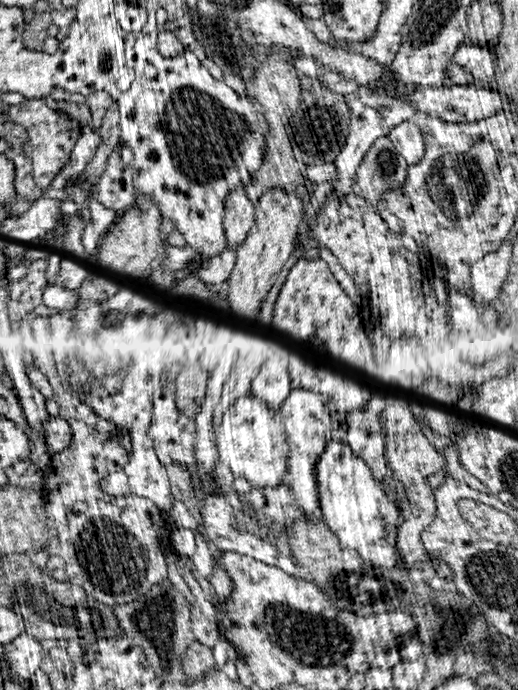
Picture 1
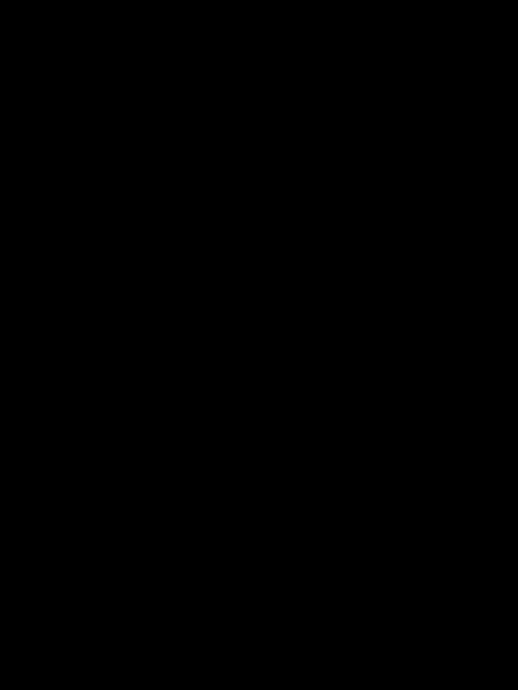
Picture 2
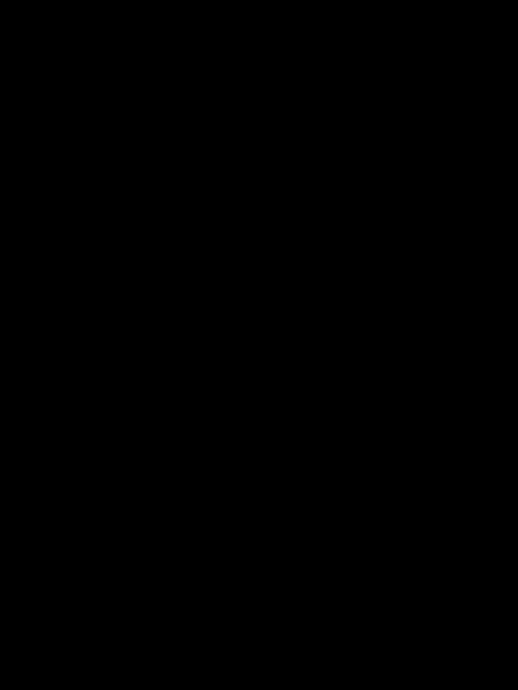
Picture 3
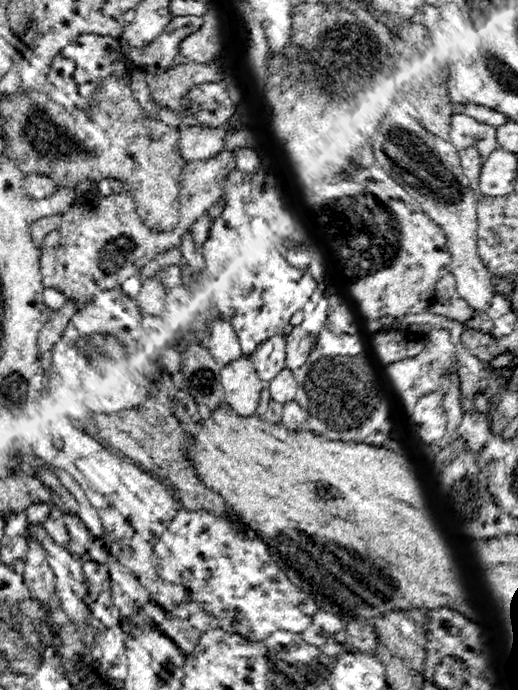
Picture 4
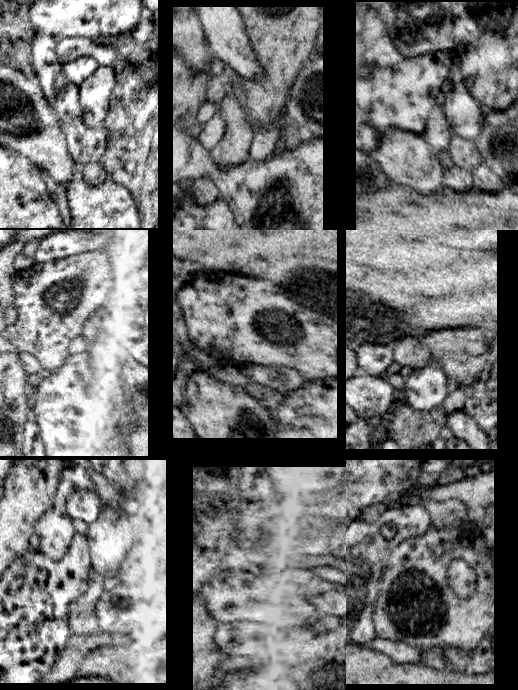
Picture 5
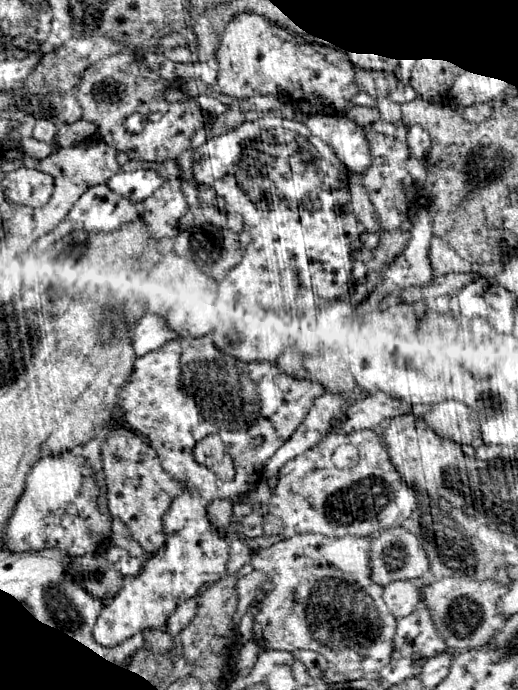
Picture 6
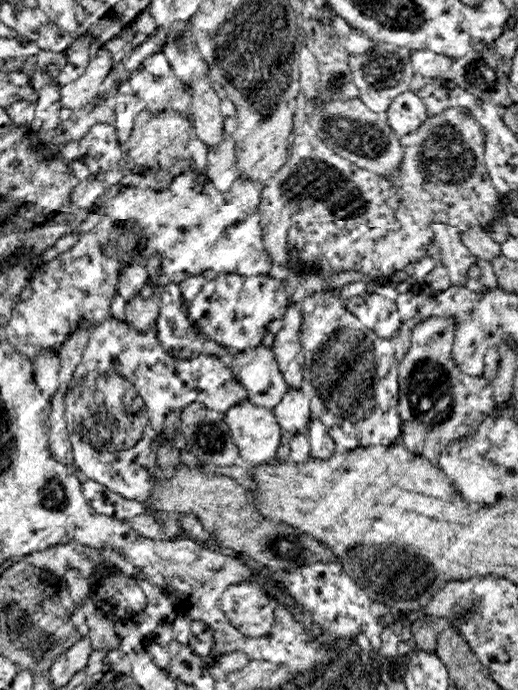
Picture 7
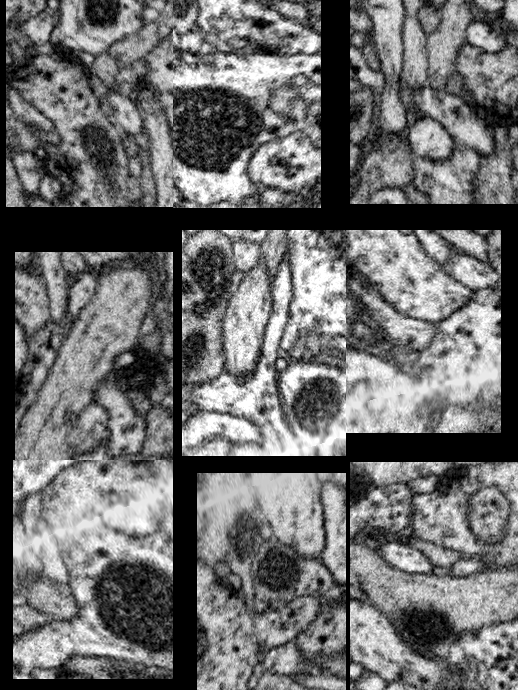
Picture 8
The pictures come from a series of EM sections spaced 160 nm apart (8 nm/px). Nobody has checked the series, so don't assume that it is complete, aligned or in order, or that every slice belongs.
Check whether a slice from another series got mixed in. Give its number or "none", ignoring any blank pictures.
none

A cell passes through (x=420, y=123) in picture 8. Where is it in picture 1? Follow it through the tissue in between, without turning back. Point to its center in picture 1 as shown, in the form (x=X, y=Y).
(x=407, y=137)

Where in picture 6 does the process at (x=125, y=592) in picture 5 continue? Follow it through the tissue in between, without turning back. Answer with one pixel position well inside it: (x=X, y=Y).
(x=492, y=302)

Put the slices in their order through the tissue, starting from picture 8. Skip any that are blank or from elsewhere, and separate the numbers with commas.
8, 1, 6, 7, 4, 5

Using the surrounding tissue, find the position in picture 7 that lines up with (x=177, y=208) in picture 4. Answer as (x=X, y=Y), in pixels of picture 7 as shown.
(x=130, y=243)

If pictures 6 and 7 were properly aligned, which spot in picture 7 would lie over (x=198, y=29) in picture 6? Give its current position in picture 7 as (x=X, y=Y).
(x=32, y=548)

